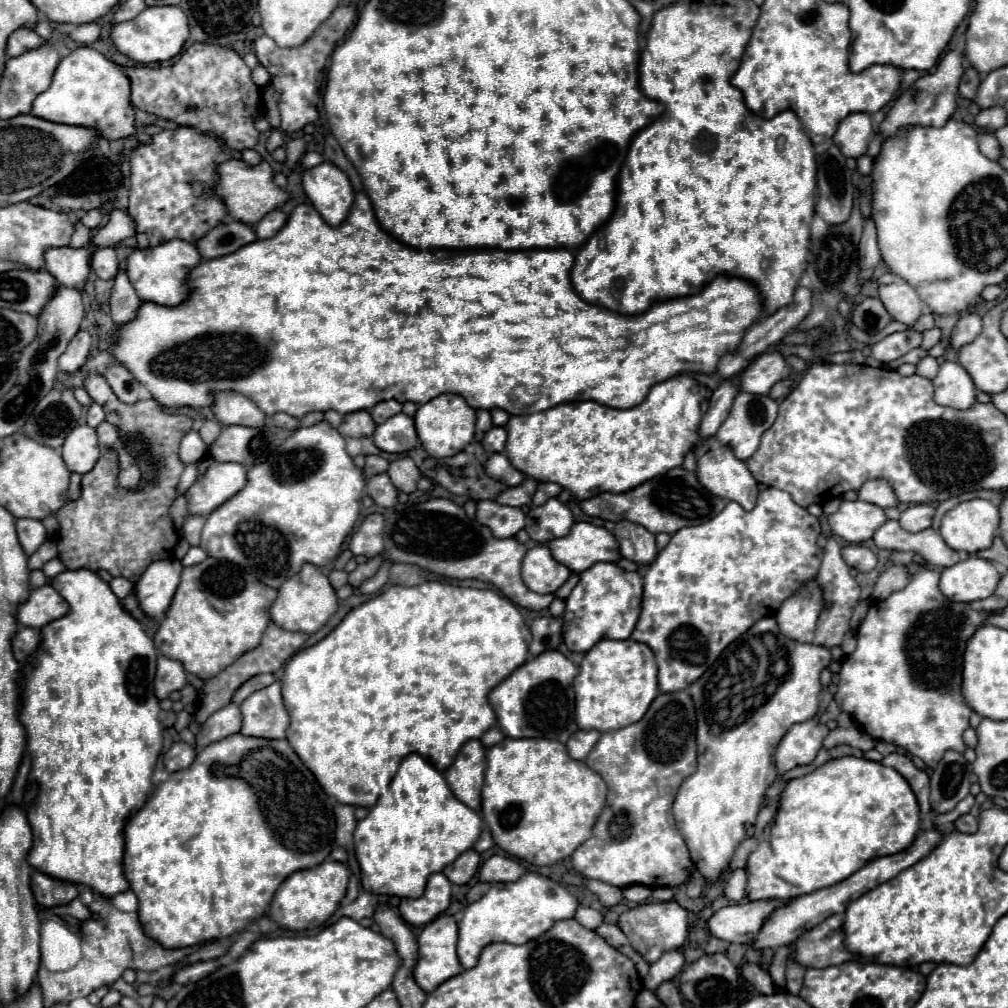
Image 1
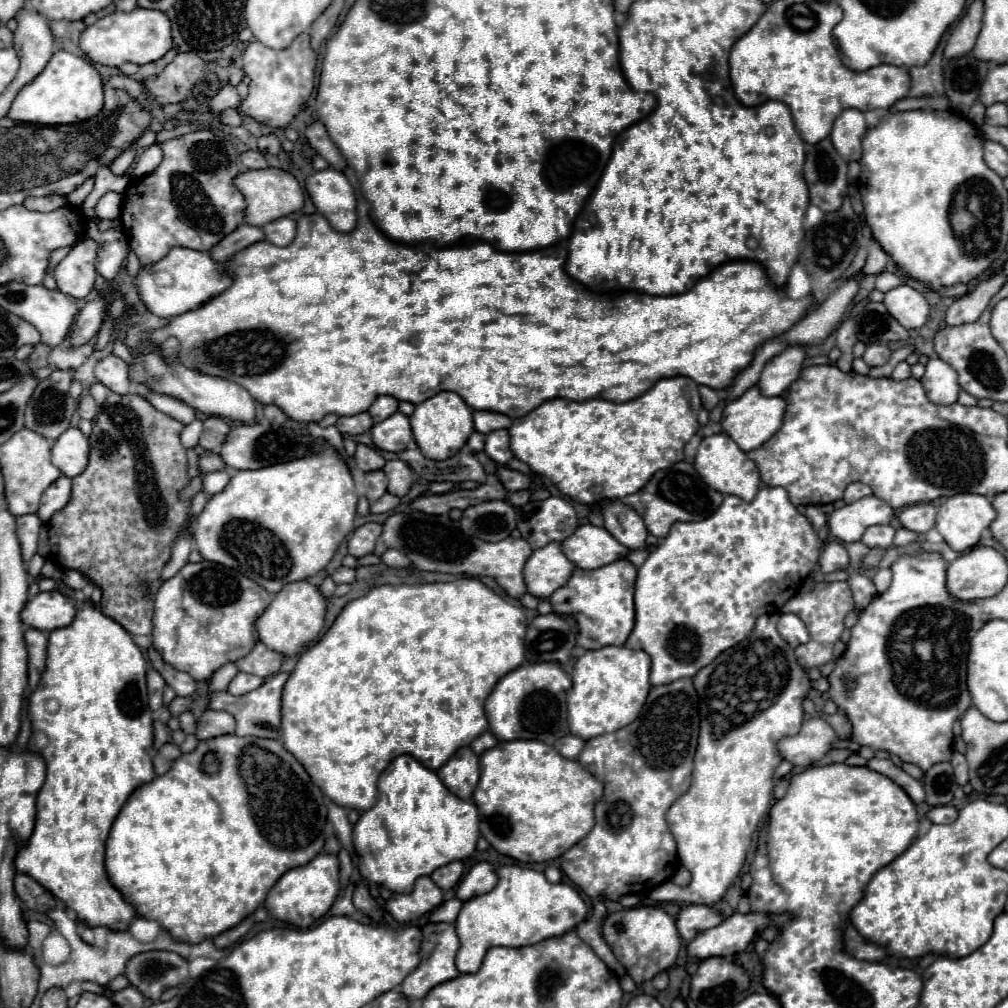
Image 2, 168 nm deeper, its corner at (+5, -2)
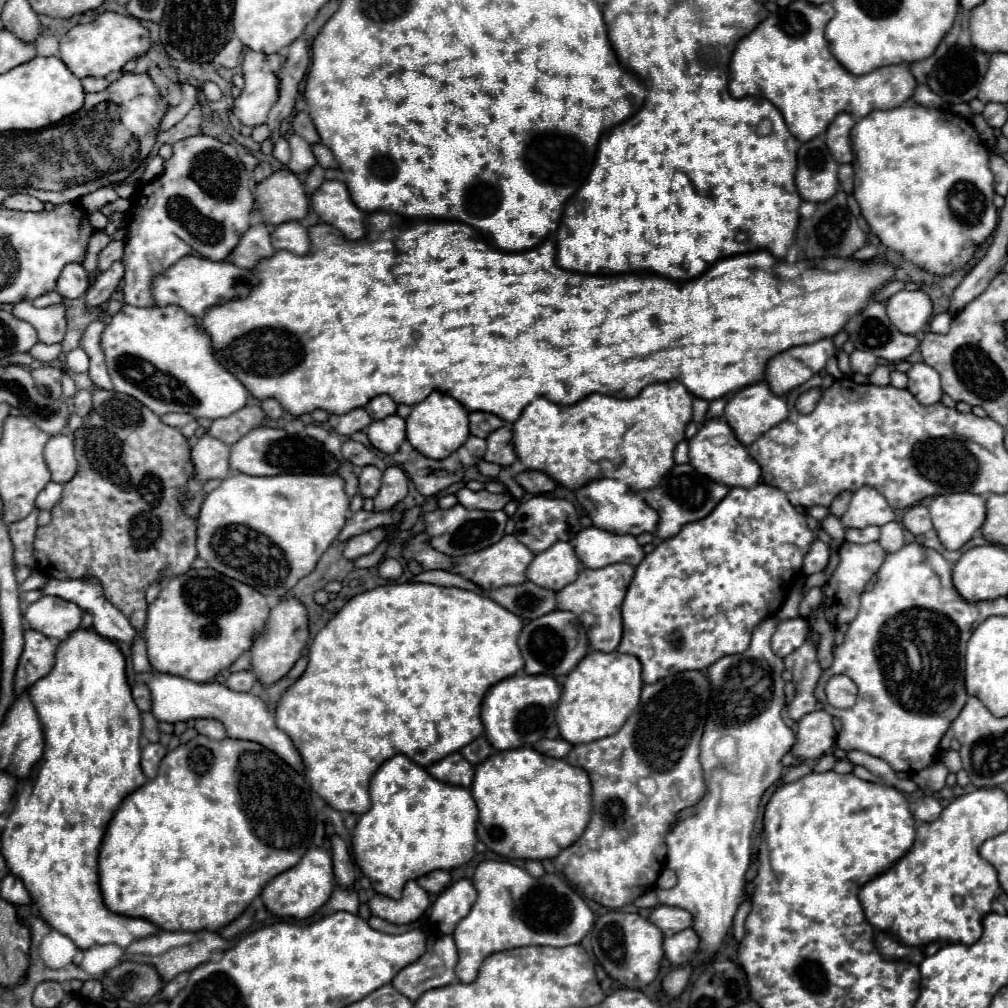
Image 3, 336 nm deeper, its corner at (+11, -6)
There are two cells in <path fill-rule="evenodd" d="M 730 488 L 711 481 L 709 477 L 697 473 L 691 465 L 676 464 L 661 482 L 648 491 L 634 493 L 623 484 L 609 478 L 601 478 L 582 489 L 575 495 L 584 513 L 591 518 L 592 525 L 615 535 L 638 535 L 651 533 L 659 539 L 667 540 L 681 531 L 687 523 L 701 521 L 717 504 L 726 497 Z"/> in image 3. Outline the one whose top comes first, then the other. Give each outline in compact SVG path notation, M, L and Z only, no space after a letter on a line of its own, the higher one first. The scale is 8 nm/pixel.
M676 464L663 476L659 484L648 491L640 492L640 495L647 506L659 515L654 535L659 539L667 540L677 535L687 523L701 521L710 515L717 504L726 497L729 490L730 488L725 485L720 485L711 481L709 477L700 475L691 465Z
M601 478L582 489L575 490L574 493L580 505L584 509L584 513L591 518L592 525L602 529L602 531L609 531L615 535L638 535L644 533L654 534L659 520L659 515L648 507L640 492L628 491L623 484L609 478Z

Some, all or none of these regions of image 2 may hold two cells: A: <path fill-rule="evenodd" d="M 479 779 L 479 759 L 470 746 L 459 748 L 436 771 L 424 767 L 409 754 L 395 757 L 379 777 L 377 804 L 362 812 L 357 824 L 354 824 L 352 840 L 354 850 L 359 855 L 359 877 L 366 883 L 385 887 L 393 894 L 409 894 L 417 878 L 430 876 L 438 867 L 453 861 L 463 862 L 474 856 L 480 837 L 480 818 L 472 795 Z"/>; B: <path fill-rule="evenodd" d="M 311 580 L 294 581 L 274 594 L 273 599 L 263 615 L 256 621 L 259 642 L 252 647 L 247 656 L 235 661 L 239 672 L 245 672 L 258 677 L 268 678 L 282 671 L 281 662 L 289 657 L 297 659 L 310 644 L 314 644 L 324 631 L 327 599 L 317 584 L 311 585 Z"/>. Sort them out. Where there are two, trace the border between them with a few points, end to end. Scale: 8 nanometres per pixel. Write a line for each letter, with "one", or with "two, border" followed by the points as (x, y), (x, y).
A: two, border (436, 771), (441, 782), (449, 790), (461, 798), (471, 800)
B: two, border (259, 642), (279, 652), (286, 659)

